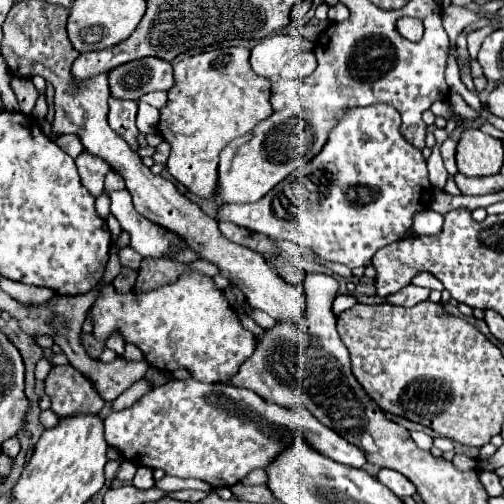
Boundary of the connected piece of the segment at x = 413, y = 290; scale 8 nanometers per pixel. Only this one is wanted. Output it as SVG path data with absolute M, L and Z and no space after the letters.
M414 284L402 288L400 292L396 292L394 296L388 296L388 302L394 306L404 306L404 308L412 308L424 300L428 300L430 290L428 288L418 288Z

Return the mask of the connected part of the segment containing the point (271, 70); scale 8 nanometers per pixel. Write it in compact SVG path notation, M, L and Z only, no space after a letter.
M276 34L276 36L264 38L262 42L258 42L252 48L250 64L256 74L270 78L270 76L278 74L282 70L282 66L300 52L304 52L304 42L300 42L288 34Z

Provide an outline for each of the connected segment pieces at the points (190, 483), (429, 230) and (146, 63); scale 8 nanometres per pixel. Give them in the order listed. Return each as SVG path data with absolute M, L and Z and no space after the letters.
M164 476L162 480L158 480L156 486L160 486L166 492L178 492L178 490L204 490L204 492L208 492L212 488L200 480L180 480L180 478L170 478L170 476Z
M426 208L426 210L422 210L420 214L414 216L414 226L412 226L414 236L418 236L418 234L436 234L436 232L440 232L442 222L444 222L444 220L442 220L442 214L434 212L432 208Z
M160 58L126 62L108 72L108 86L112 98L138 102L142 94L172 86L172 64Z

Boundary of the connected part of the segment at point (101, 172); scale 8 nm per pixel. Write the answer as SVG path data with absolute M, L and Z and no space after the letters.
M82 152L76 158L76 166L78 166L78 174L80 174L80 180L82 180L84 188L92 196L100 196L102 188L104 188L104 178L112 168L102 158L92 156L88 152Z

